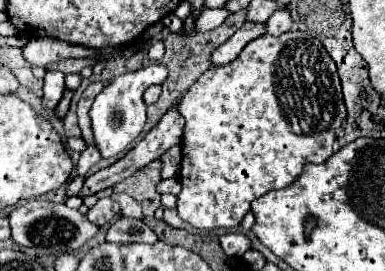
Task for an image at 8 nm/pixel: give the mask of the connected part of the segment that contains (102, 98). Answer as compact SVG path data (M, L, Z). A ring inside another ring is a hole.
M152 64L148 68L140 68L134 72L124 72L116 78L110 80L110 84L96 96L92 108L90 108L90 118L92 118L92 130L94 130L94 140L104 158L116 156L136 140L144 128L146 122L146 110L144 108L144 92L152 84L162 84L168 76L166 66L162 64Z

